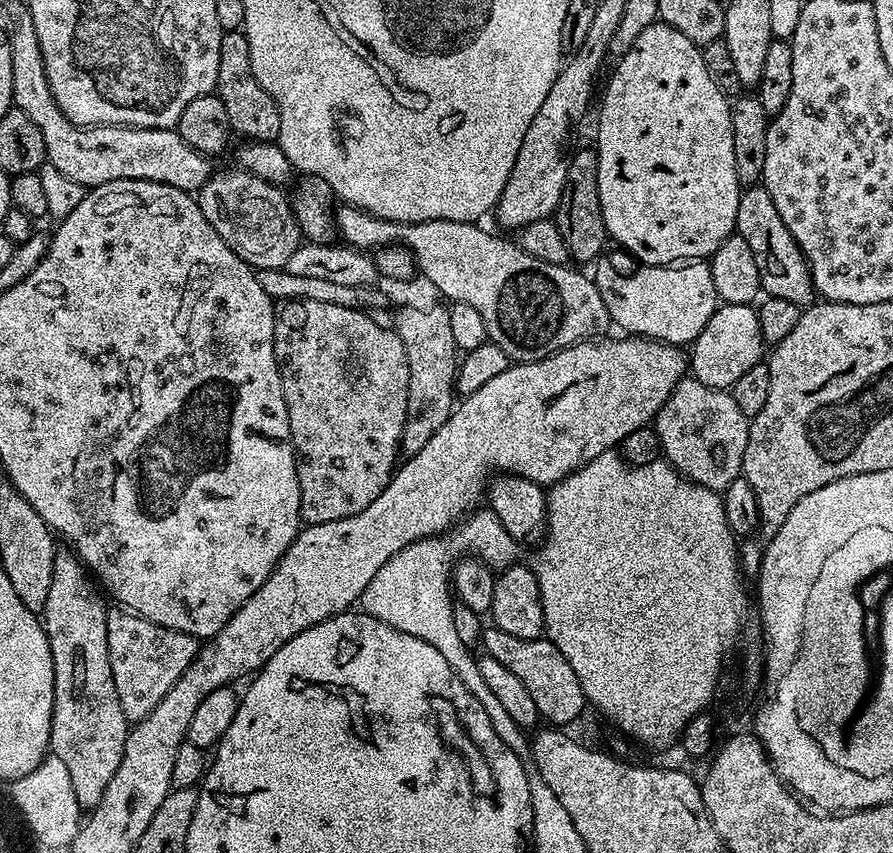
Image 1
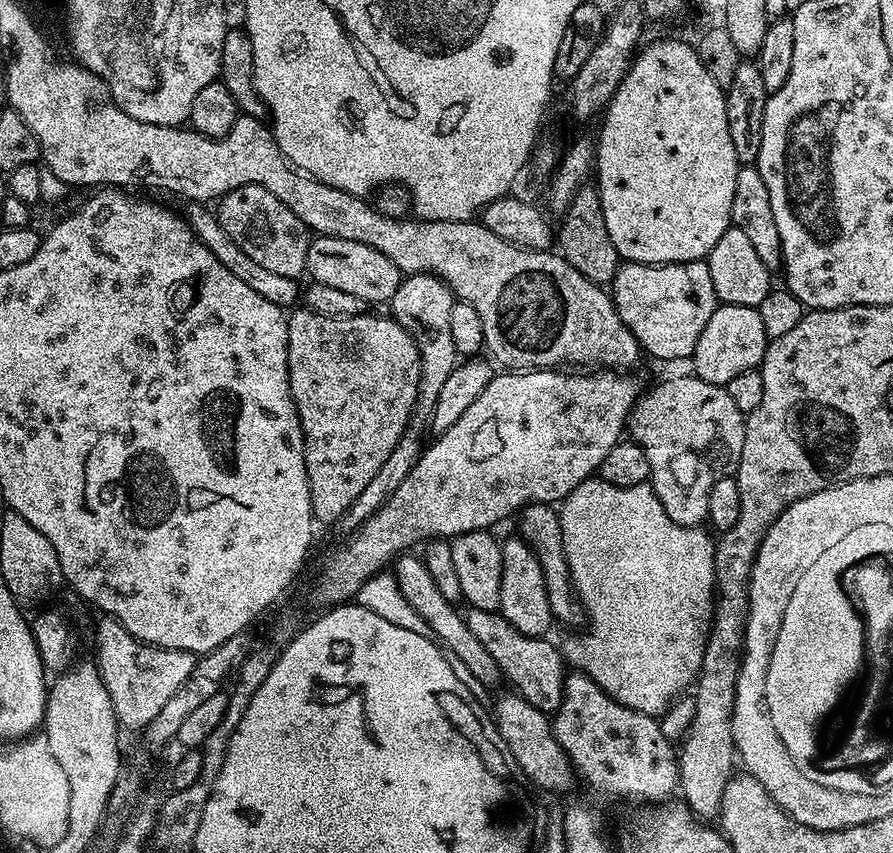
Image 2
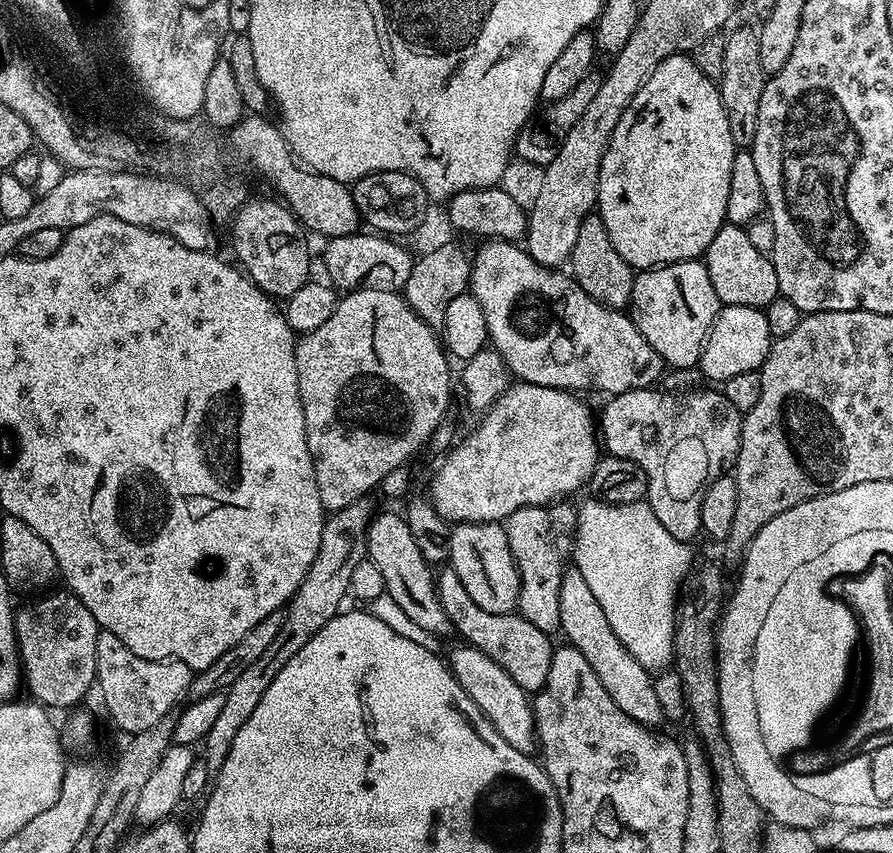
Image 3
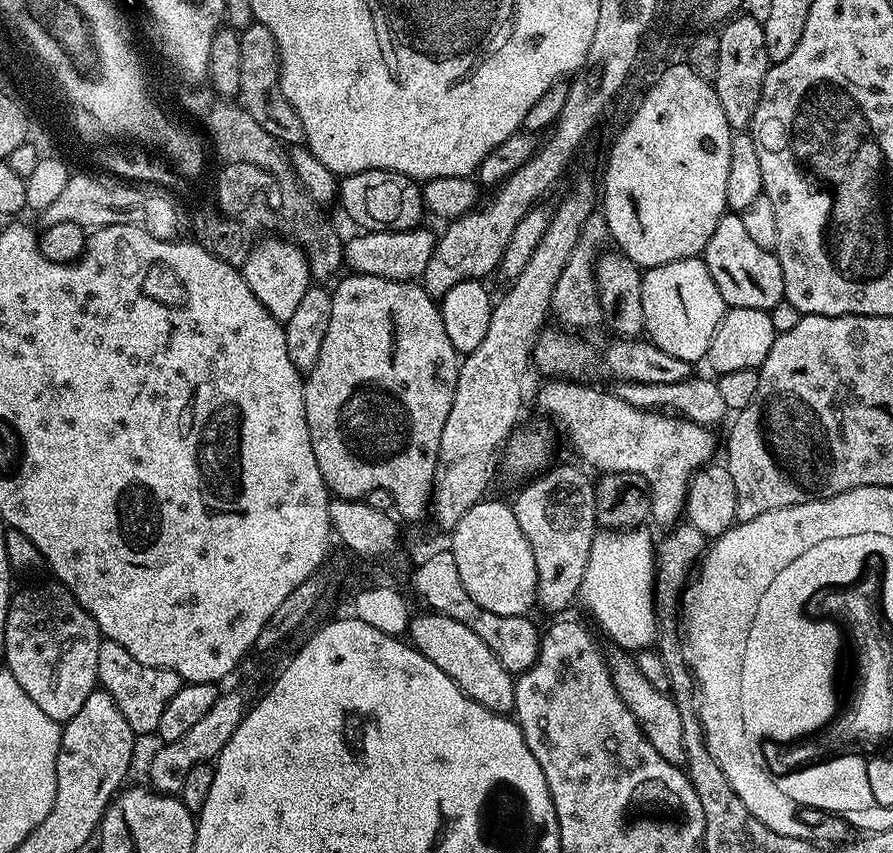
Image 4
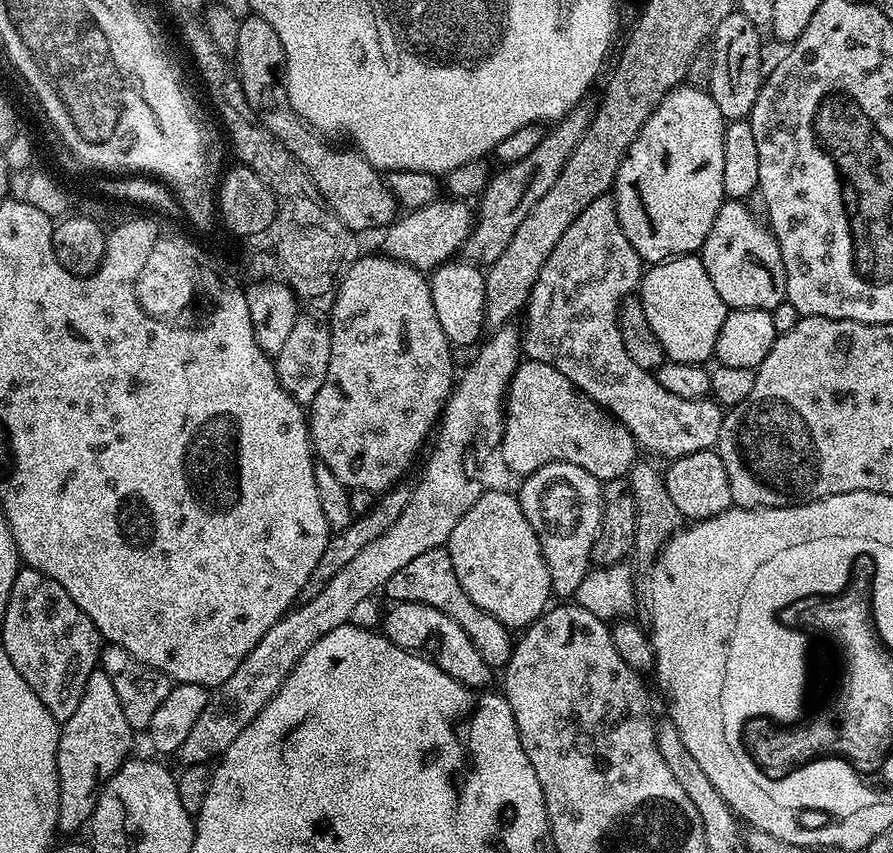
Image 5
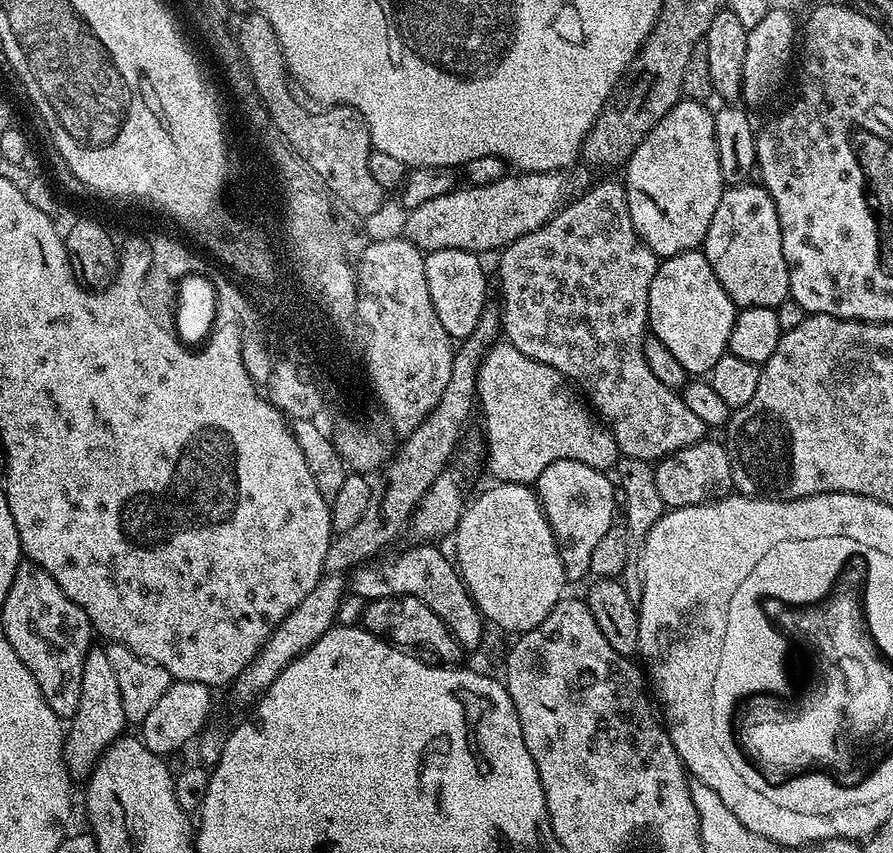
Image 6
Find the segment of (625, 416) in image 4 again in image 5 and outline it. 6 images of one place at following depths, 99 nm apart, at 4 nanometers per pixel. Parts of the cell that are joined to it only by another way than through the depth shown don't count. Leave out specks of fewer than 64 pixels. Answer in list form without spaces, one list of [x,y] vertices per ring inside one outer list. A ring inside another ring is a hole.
[[[525,359],[517,368],[514,378],[508,383],[508,391],[504,401],[504,433],[500,439],[498,456],[504,459],[504,464],[512,472],[517,472],[517,477],[523,478],[529,476],[531,472],[537,472],[542,466],[552,464],[555,460],[565,460],[574,466],[582,466],[582,470],[586,470],[586,474],[593,476],[595,480],[619,480],[627,477],[632,471],[633,464],[637,463],[636,448],[638,449],[638,441],[630,434],[630,430],[626,430],[626,426],[622,426],[613,416],[600,408],[593,402],[585,392],[575,388],[570,382],[570,378],[566,378],[566,374],[558,374],[558,370],[554,370],[554,366],[550,366],[546,362],[538,362],[537,360]]]

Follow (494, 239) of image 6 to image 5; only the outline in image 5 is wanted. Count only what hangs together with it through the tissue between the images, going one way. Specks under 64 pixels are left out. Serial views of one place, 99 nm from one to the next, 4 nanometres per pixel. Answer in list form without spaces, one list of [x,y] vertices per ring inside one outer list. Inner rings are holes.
[[[441,198],[430,202],[430,206],[405,211],[383,233],[383,235],[385,234],[383,251],[392,259],[401,260],[403,264],[417,268],[419,272],[431,273],[440,265],[449,263],[455,257],[452,255],[455,252],[457,255],[463,249],[464,242],[468,239],[474,223],[473,209],[470,210],[468,207],[469,205],[465,201]]]

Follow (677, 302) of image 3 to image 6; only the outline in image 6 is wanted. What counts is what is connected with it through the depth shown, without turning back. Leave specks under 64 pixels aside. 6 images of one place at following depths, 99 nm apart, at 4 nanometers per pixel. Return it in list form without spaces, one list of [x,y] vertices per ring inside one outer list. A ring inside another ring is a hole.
[[[693,250],[690,252],[679,252],[677,256],[670,256],[661,259],[656,266],[656,273],[650,282],[650,298],[648,299],[648,328],[651,335],[655,339],[662,342],[662,346],[666,346],[666,350],[670,350],[670,354],[674,354],[674,358],[678,358],[678,362],[690,374],[707,374],[714,366],[714,362],[718,362],[718,358],[722,358],[728,352],[728,339],[730,338],[730,330],[734,328],[737,314],[736,303],[730,298],[730,294],[726,294],[726,290],[722,290],[722,282],[718,282],[718,278],[714,278],[714,270],[710,270],[710,262],[704,257],[703,251]]]

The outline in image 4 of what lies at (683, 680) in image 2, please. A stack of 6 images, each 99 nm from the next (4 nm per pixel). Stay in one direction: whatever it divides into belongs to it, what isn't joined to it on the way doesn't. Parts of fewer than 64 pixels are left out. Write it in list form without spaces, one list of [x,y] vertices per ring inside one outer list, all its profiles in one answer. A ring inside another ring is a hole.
[[[647,527],[625,528],[623,530],[600,530],[592,539],[590,546],[590,558],[586,562],[586,574],[584,575],[584,586],[582,589],[582,600],[588,603],[594,619],[600,623],[600,628],[610,639],[624,650],[644,650],[656,639],[656,602],[654,599],[654,577],[656,574],[656,549],[654,547],[654,536],[647,532]]]

